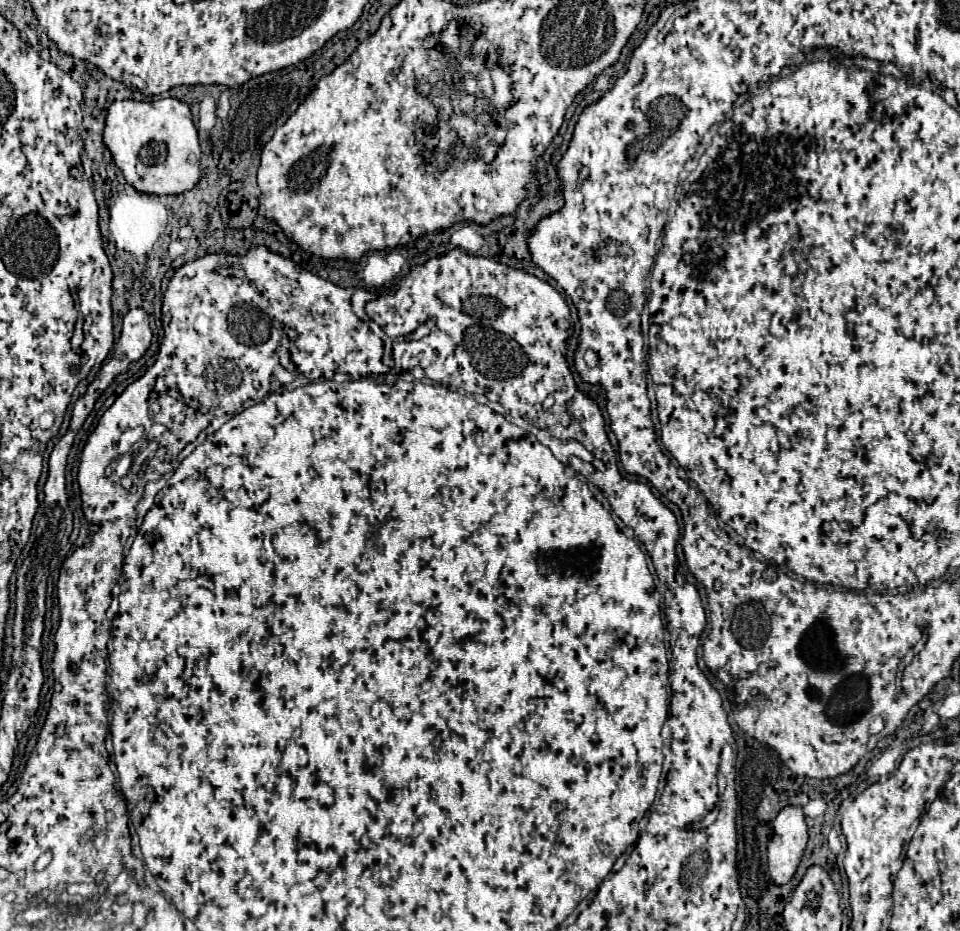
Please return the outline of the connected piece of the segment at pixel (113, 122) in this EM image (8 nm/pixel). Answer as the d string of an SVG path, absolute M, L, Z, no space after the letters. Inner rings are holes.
M164 98L156 102L136 102L136 100L118 100L108 108L104 144L112 152L114 164L122 170L126 182L144 194L182 194L192 190L200 178L200 144L198 130L190 106L176 98Z

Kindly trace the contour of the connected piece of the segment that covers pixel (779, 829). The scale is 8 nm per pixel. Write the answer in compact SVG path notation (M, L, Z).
M786 806L774 818L774 836L768 842L768 870L776 884L794 876L808 842L808 828L800 806Z

